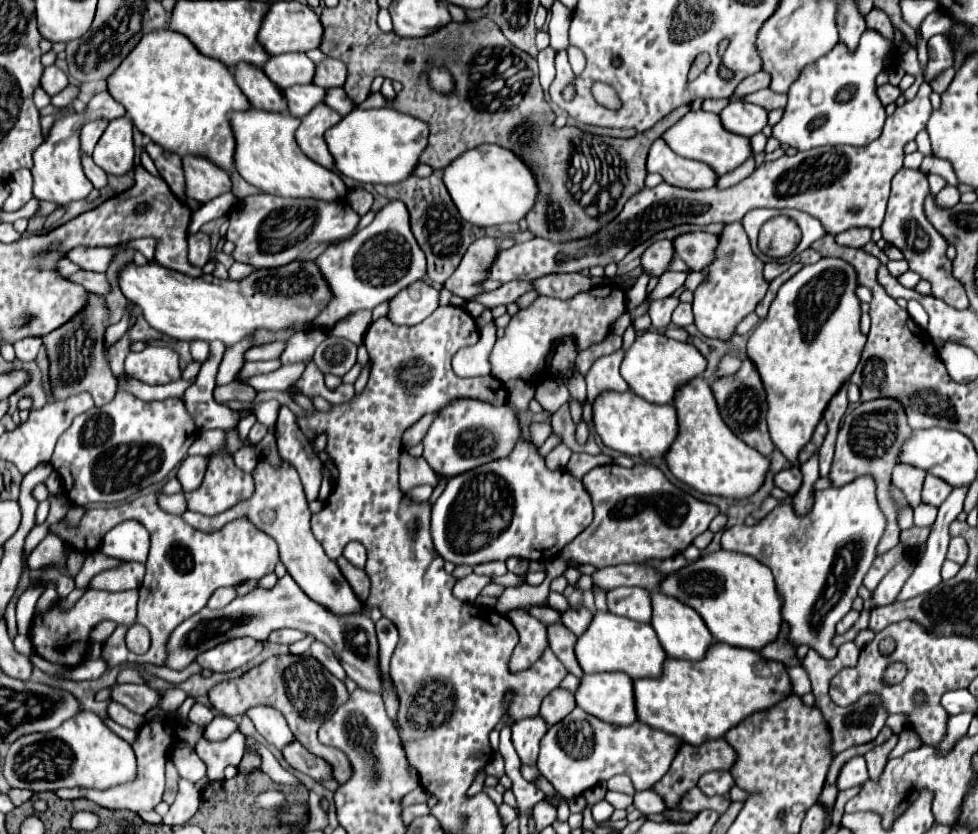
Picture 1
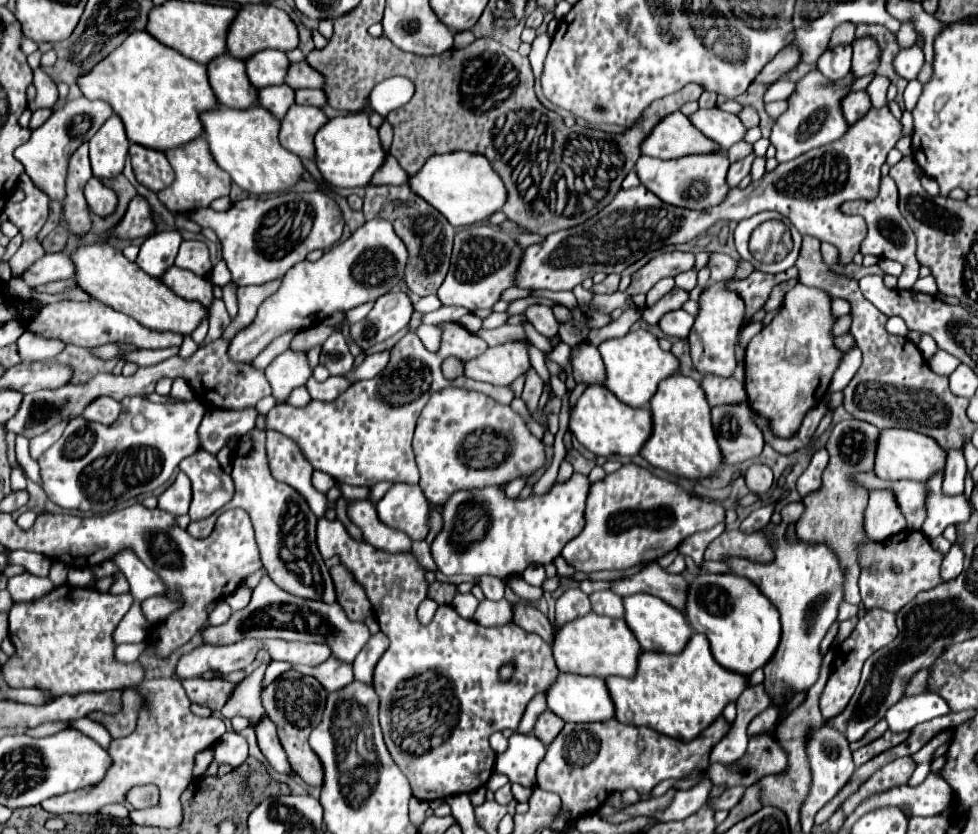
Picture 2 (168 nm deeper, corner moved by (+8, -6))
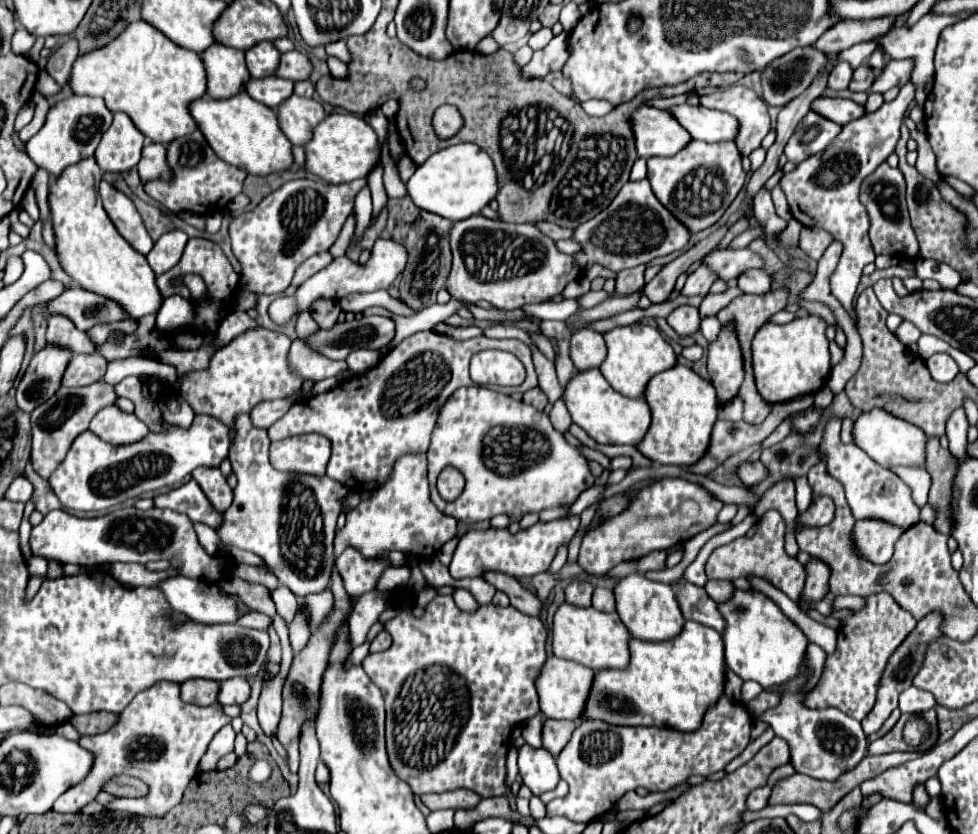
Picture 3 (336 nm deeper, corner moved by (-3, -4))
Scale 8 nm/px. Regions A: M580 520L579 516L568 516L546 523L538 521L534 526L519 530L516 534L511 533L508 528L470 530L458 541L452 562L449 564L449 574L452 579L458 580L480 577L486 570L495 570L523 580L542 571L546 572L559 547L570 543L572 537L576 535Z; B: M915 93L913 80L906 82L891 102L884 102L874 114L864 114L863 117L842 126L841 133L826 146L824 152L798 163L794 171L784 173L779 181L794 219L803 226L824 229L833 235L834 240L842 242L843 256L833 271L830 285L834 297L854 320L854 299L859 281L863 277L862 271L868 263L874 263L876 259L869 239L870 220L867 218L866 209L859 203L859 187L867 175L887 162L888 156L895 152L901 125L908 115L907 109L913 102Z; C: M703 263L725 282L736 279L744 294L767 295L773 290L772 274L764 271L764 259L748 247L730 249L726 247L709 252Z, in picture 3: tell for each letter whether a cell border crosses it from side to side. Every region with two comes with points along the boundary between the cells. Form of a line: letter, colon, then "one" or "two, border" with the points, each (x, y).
A: one
B: one
C: two, border (763, 268), (749, 268), (737, 280)

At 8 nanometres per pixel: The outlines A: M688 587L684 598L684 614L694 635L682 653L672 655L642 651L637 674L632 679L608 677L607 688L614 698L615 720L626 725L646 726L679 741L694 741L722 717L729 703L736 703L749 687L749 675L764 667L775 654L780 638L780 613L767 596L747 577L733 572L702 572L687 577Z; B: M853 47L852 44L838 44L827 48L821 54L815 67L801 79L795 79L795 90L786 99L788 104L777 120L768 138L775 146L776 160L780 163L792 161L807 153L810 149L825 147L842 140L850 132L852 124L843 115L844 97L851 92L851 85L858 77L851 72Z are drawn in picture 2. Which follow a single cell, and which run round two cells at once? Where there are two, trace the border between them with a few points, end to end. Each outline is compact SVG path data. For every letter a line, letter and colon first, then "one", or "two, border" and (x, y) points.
A: two, border (694, 633), (698, 632), (707, 639), (711, 655), (724, 668), (748, 676)
B: two, border (815, 67), (832, 80), (842, 77), (848, 71), (850, 72)

